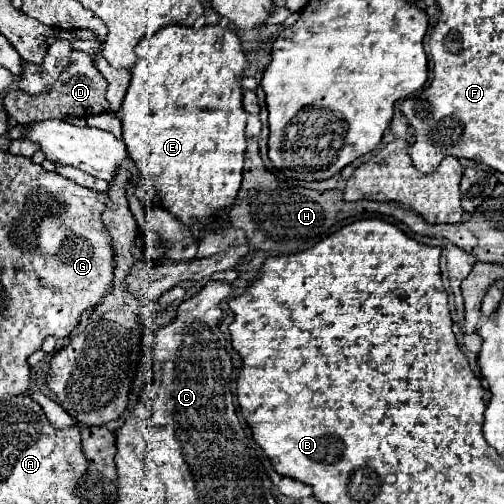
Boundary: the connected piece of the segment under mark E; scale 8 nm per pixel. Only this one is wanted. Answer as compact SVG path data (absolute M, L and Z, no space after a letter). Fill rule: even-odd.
M167 26L167 28L161 28L157 34L145 38L139 42L139 46L135 48L135 54L139 58L139 62L133 66L131 70L131 86L127 90L127 96L123 100L123 106L121 106L121 122L123 122L123 142L127 146L127 154L129 158L135 162L135 166L139 168L139 182L137 182L137 188L135 188L135 194L147 202L147 188L155 188L157 196L161 198L159 200L159 206L163 206L167 212L171 212L181 224L185 224L189 230L199 226L201 230L211 230L211 232L221 232L221 224L217 220L219 216L219 210L227 210L233 206L233 200L237 196L237 190L241 186L241 172L243 172L243 154L245 154L245 118L247 118L247 112L243 110L243 90L241 90L241 76L243 76L243 68L247 68L247 56L243 54L241 50L241 42L237 38L235 32L231 32L229 28L223 28L223 26L203 26L203 28L187 28L187 26ZM225 68L225 80L221 78L221 84L217 82L209 82L207 84L207 92L203 94L205 98L201 100L195 100L195 88L197 88L197 82L199 86L203 86L203 78L209 74L209 72L219 72Z

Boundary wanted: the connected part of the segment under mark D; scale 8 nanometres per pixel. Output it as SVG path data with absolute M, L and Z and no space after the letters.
M73 50L69 66L63 70L59 80L45 92L45 94L25 94L23 90L9 90L5 92L5 108L7 112L19 122L19 124L29 124L35 120L49 120L49 118L69 118L69 116L93 116L101 112L109 112L107 100L105 100L105 90L107 82L101 76L101 72L95 68L93 60L89 54Z

